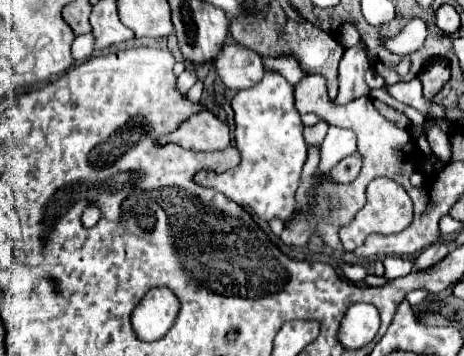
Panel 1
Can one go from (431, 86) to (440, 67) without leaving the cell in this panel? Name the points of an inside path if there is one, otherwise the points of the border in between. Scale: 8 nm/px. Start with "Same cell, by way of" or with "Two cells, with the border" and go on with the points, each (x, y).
Same cell, by way of (438, 78)

